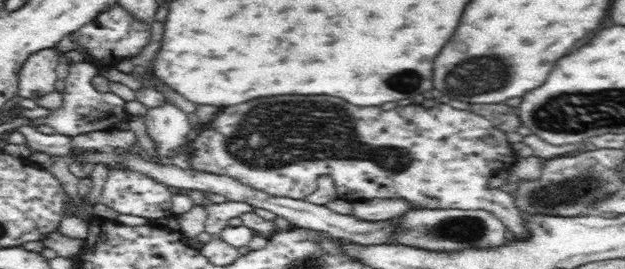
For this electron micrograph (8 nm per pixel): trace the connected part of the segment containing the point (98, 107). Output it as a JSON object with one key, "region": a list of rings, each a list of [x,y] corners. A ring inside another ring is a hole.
{"region":[[[91,62],[75,63],[69,65],[69,74],[65,79],[65,92],[62,94],[63,108],[59,112],[51,112],[49,118],[35,122],[35,124],[49,124],[53,128],[57,128],[61,134],[67,136],[75,136],[93,130],[105,130],[115,126],[117,122],[125,120],[125,112],[123,112],[123,103],[125,100],[119,98],[112,92],[98,92],[91,88],[89,80],[98,74],[99,70]]]}

